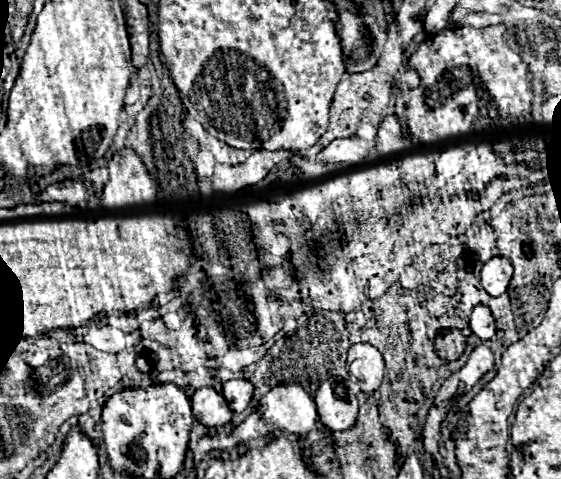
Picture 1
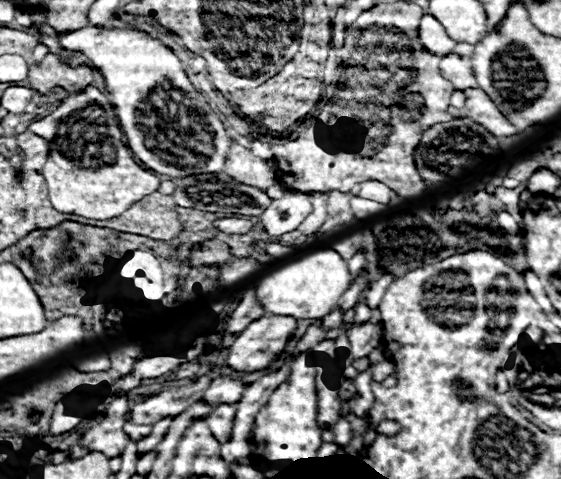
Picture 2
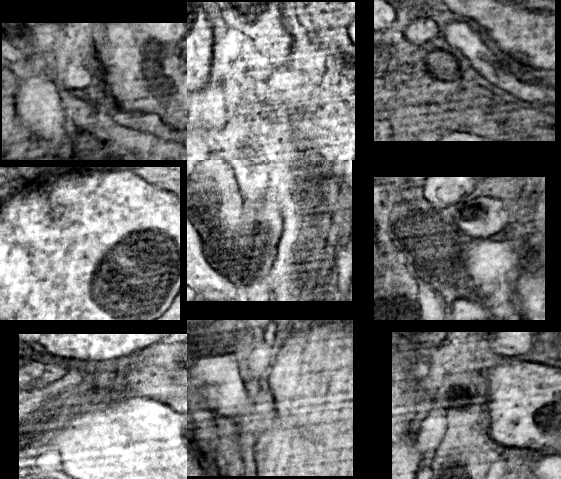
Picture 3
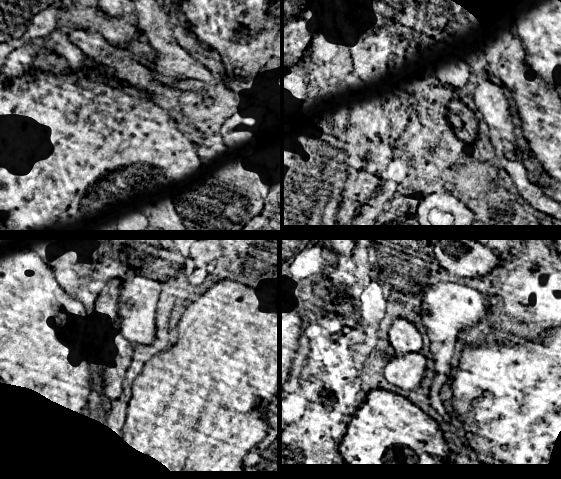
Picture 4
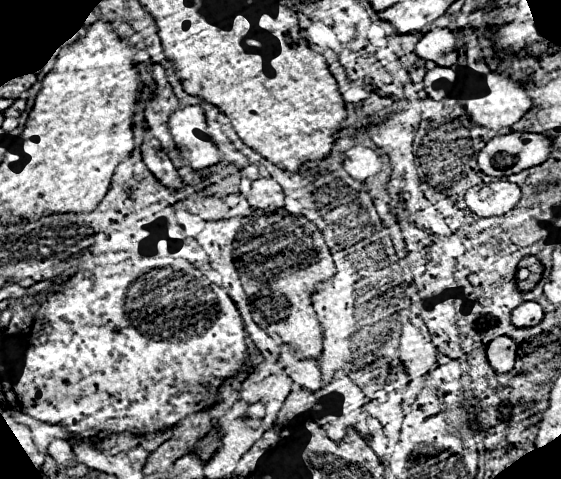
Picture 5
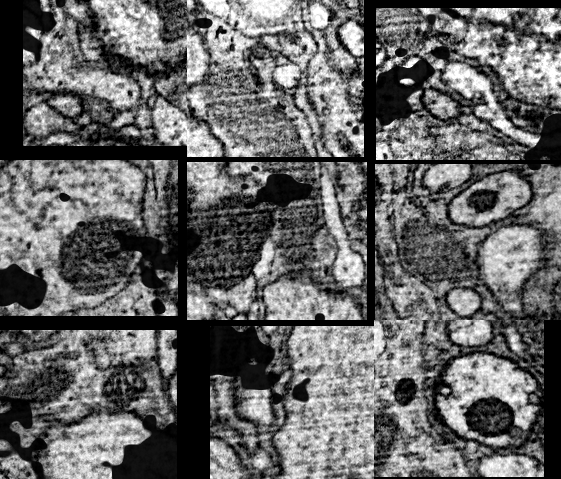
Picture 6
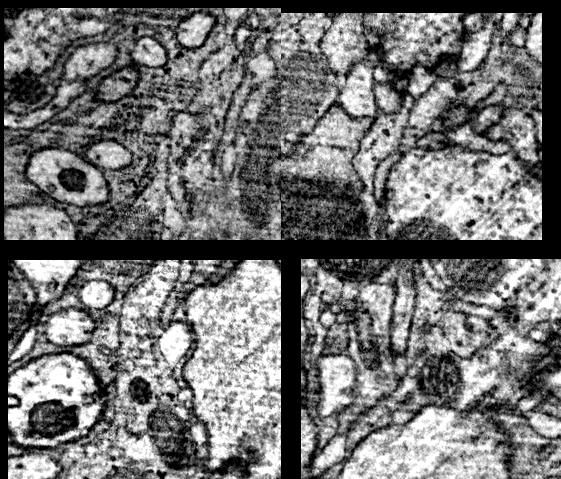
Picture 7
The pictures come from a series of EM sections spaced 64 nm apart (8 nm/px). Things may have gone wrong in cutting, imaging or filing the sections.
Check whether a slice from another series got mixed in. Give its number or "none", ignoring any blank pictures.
2

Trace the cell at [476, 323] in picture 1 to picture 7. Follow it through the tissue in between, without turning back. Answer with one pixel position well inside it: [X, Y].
[147, 53]

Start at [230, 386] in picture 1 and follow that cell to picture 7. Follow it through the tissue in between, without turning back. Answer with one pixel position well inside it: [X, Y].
[95, 295]

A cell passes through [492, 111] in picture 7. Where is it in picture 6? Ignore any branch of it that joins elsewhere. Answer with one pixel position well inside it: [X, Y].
[69, 105]

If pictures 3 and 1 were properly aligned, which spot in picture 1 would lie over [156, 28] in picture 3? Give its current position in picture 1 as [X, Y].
[503, 75]

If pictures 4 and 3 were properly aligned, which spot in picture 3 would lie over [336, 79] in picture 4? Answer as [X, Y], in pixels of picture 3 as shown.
[249, 67]

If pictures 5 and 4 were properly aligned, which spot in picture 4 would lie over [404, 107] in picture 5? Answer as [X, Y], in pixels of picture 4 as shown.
[368, 314]

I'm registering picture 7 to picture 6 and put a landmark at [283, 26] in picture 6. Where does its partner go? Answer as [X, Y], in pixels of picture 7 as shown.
[271, 16]

